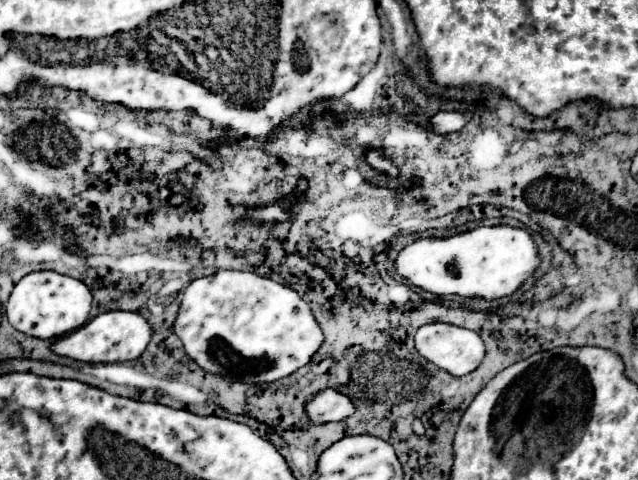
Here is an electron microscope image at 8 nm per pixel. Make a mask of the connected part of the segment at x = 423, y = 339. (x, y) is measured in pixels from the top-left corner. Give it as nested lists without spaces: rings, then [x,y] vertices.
[[[430,323],[418,329],[416,333],[416,349],[418,353],[432,361],[434,365],[438,365],[440,369],[452,373],[452,375],[462,375],[462,371],[474,371],[480,365],[483,359],[483,352],[485,352],[484,343],[476,333],[470,329],[462,329],[450,323]]]

